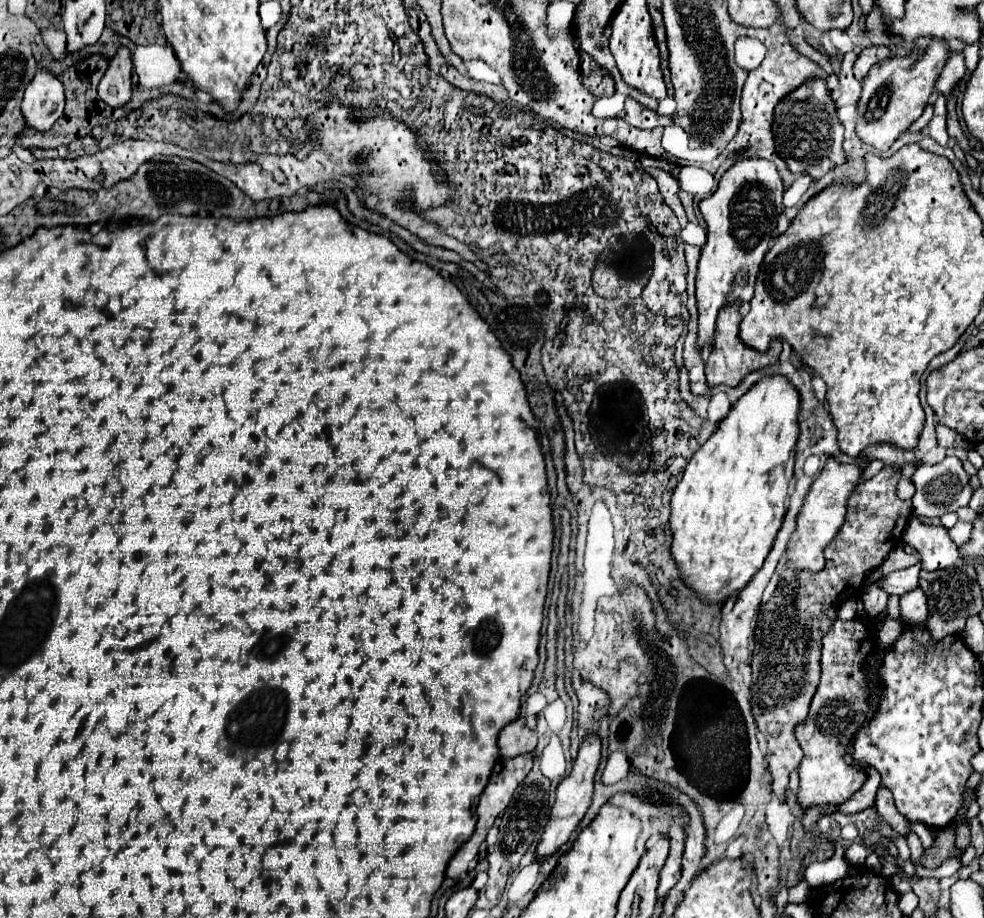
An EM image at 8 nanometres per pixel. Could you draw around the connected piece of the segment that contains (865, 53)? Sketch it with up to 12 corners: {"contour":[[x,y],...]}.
{"contour":[[885,47],[863,49],[855,67],[857,79],[865,79],[875,63],[883,61]]}

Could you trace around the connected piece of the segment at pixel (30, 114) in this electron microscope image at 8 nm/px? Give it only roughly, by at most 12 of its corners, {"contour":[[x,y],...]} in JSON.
{"contour":[[37,71],[25,89],[25,125],[49,131],[63,115],[63,83]]}

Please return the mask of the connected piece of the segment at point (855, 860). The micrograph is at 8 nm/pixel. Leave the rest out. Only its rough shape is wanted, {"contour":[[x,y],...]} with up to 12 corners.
{"contour":[[862,843],[846,850],[852,865],[865,865],[869,850]]}

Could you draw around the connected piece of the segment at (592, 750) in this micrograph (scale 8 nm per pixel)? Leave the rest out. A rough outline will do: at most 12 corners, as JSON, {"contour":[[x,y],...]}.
{"contour":[[593,733],[571,773],[535,847],[543,861],[565,845],[591,805],[601,741]]}

